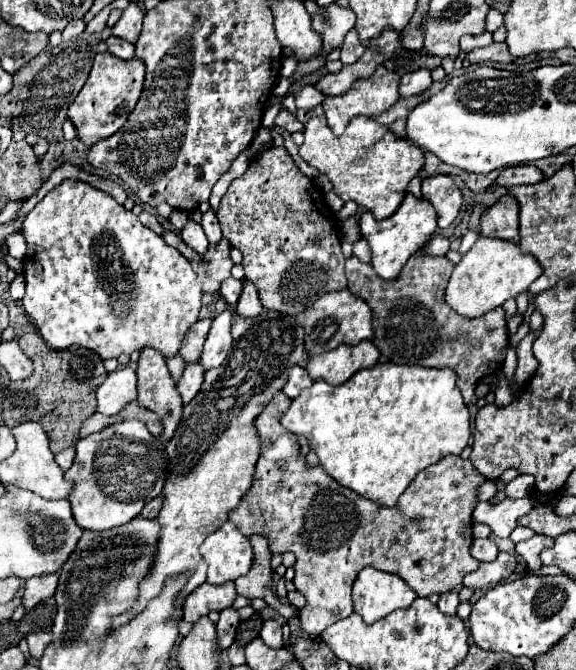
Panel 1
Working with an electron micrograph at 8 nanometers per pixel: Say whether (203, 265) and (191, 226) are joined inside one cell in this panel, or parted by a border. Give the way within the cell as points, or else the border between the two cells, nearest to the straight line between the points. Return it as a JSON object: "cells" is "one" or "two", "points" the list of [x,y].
{"cells":"two","points":[[180,235],[187,246],[190,246],[195,252],[202,255],[208,252],[210,243]]}

